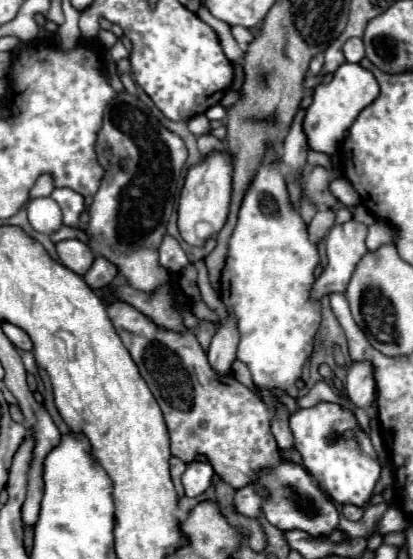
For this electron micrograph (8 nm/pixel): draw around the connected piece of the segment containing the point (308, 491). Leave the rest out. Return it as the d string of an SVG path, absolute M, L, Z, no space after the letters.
M282 460L274 470L260 472L252 484L258 488L262 496L266 496L264 516L276 528L284 532L304 530L312 536L328 536L332 530L338 528L338 512L334 504L328 500L328 496L318 488L314 478L310 478L310 474L302 466Z

